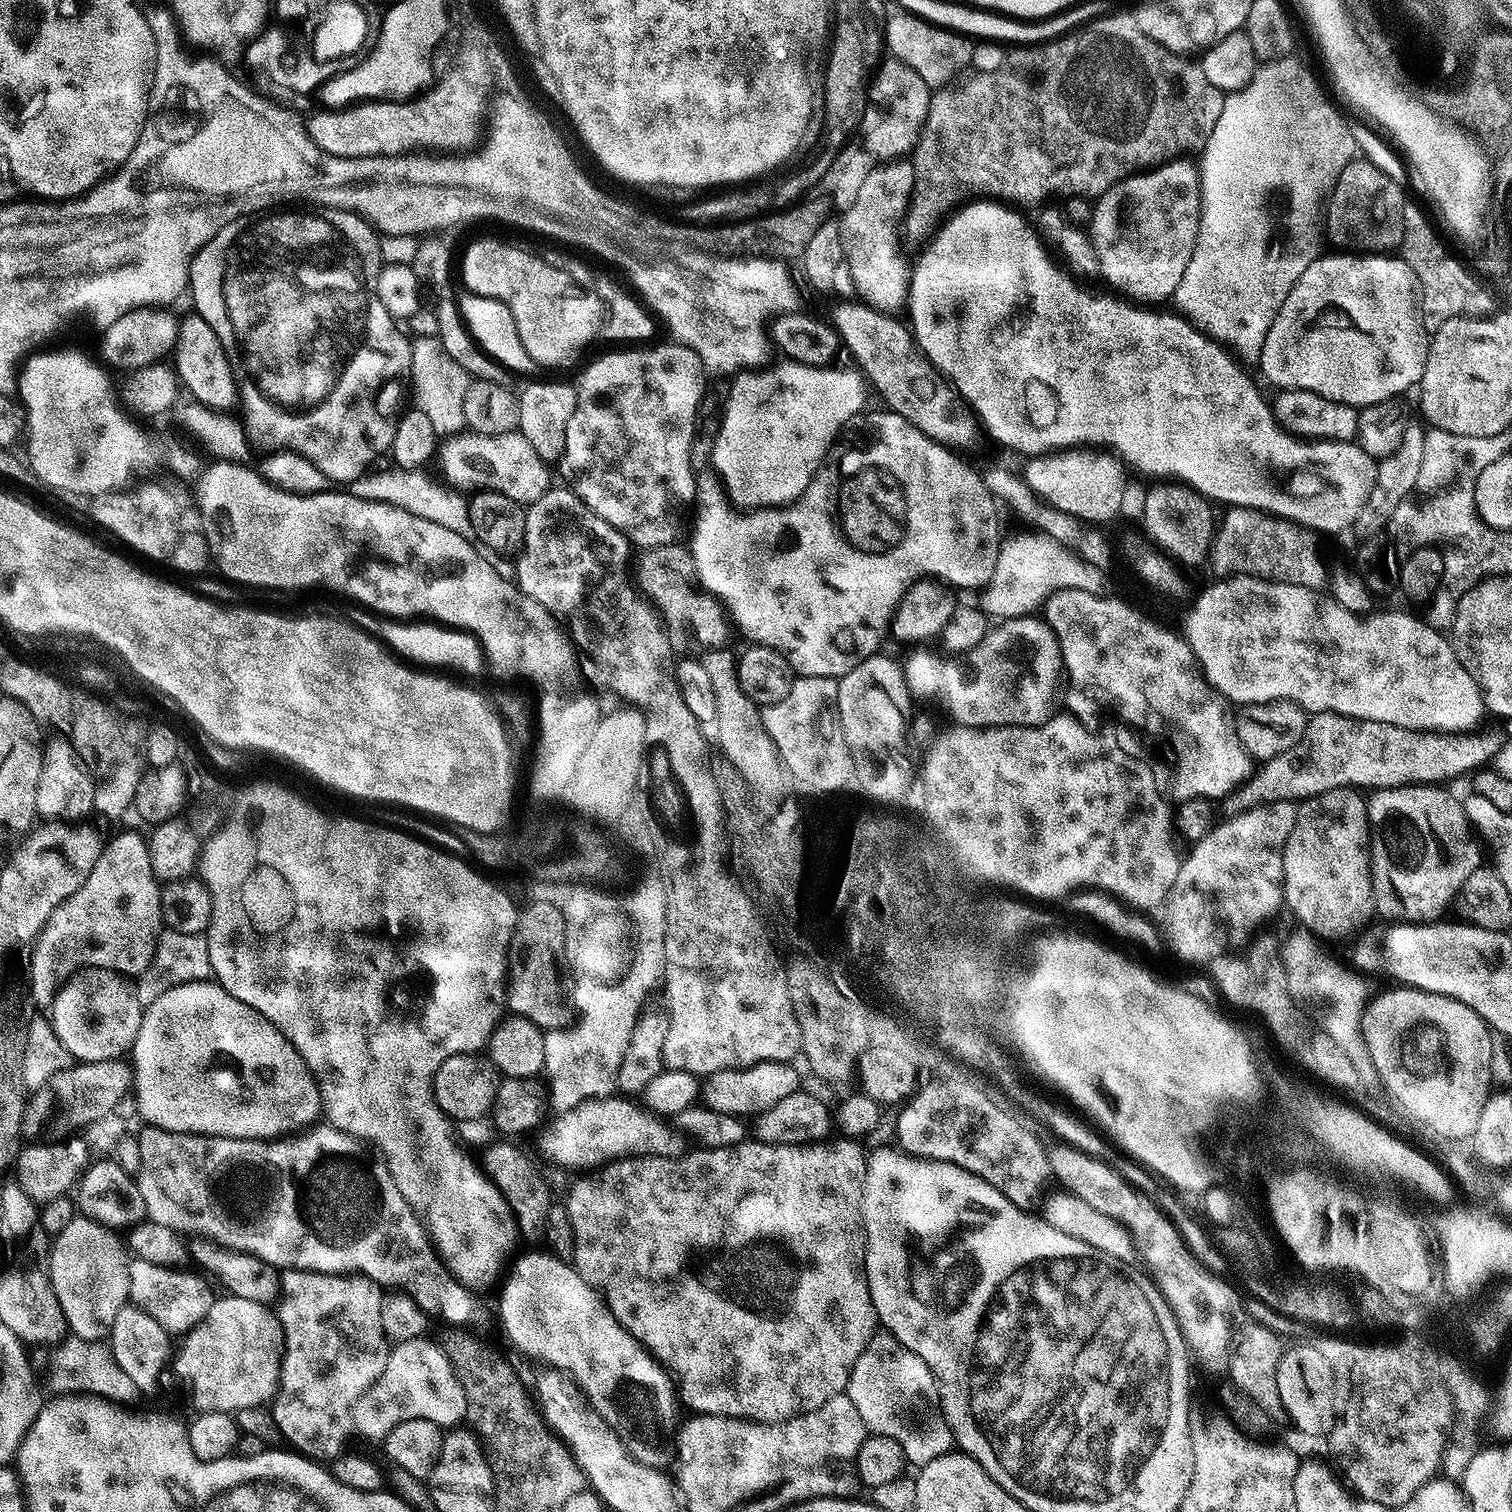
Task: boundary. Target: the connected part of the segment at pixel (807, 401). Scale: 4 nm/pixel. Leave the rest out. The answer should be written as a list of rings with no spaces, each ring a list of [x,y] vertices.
[[[773,363],[763,370],[745,370],[731,377],[729,384],[732,385],[724,400],[724,416],[722,412],[718,420],[712,441],[711,467],[722,481],[729,501],[740,510],[782,508],[796,503],[827,460],[838,437],[865,411],[864,403],[870,397],[863,375],[853,367],[782,363]]]

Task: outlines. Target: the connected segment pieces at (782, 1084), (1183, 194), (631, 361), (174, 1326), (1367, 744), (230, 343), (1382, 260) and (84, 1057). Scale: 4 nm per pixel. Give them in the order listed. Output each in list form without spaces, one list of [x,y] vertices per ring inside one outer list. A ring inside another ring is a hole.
[[[785,1062],[755,1064],[752,1068],[731,1068],[728,1071],[716,1072],[703,1081],[702,1104],[704,1100],[709,1113],[755,1118],[761,1112],[770,1110],[770,1106],[778,1106],[782,1098],[794,1094],[801,1087],[800,1076],[792,1067],[791,1063]]]
[[[1177,158],[1160,164],[1157,168],[1149,168],[1147,172],[1138,172],[1135,176],[1127,176],[1119,180],[1113,188],[1106,190],[1103,196],[1095,201],[1092,209],[1092,222],[1090,225],[1090,239],[1092,249],[1096,255],[1096,268],[1100,276],[1109,284],[1113,293],[1119,294],[1129,302],[1140,306],[1160,306],[1163,300],[1171,301],[1175,297],[1178,286],[1182,282],[1182,274],[1186,274],[1186,266],[1190,262],[1190,254],[1194,254],[1194,246],[1198,238],[1198,222],[1200,221],[1200,169],[1188,158]]]
[[[675,342],[660,344],[657,348],[646,348],[650,346],[632,346],[629,352],[608,352],[605,356],[597,358],[593,364],[588,364],[584,368],[584,373],[580,376],[580,384],[576,388],[576,405],[574,414],[570,414],[570,422],[566,422],[566,432],[564,434],[564,450],[560,454],[558,467],[560,476],[565,485],[571,488],[573,494],[582,498],[598,518],[606,518],[610,526],[618,529],[628,540],[629,544],[637,549],[643,550],[673,543],[680,532],[680,523],[684,520],[684,511],[689,511],[690,505],[696,499],[696,476],[690,462],[690,446],[698,431],[698,413],[700,408],[700,395],[704,392],[704,379],[706,373],[698,354],[686,346]]]
[[[133,1259],[128,1264],[129,1301],[154,1318],[162,1330],[169,1334],[189,1332],[208,1313],[214,1299],[212,1288],[203,1275],[195,1276],[183,1270],[180,1266],[156,1265],[139,1259]]]
[[[1318,712],[1309,719],[1304,728],[1302,738],[1290,750],[1265,760],[1253,771],[1252,775],[1240,787],[1235,788],[1222,801],[1223,815],[1232,817],[1242,814],[1260,804],[1288,800],[1303,802],[1320,796],[1323,792],[1353,787],[1357,790],[1379,790],[1382,788],[1402,788],[1409,784],[1427,784],[1429,786],[1447,785],[1447,780],[1455,776],[1467,777],[1477,770],[1483,769],[1490,758],[1495,757],[1498,743],[1484,730],[1476,730],[1471,734],[1445,734],[1443,732],[1414,732],[1390,726],[1382,722],[1355,720],[1349,716],[1339,716],[1333,712]]]
[[[317,207],[315,210],[300,210],[304,212],[288,211],[292,210],[268,210],[263,214],[243,216],[222,226],[222,230],[218,230],[218,234],[214,234],[214,238],[210,238],[210,242],[206,242],[206,246],[202,246],[202,250],[198,250],[198,254],[190,261],[187,291],[190,296],[192,292],[195,315],[210,322],[210,330],[218,334],[218,342],[222,342],[222,350],[226,350],[226,358],[236,376],[236,385],[240,388],[240,404],[244,408],[242,432],[247,442],[249,440],[254,447],[268,454],[296,452],[318,467],[333,485],[346,486],[367,473],[376,464],[375,460],[385,455],[394,442],[398,417],[402,412],[400,403],[404,400],[404,392],[406,396],[406,381],[412,375],[412,340],[403,331],[400,333],[396,329],[399,328],[397,321],[393,320],[386,306],[382,306],[376,293],[376,273],[382,264],[381,237],[376,229],[364,217],[357,216],[355,212],[344,212],[341,208]]]
[[[1374,254],[1371,256],[1332,255],[1336,256],[1321,255],[1314,262],[1310,262],[1310,266],[1306,266],[1305,272],[1302,273],[1302,278],[1298,278],[1298,282],[1294,282],[1294,290],[1290,290],[1290,294],[1286,294],[1286,302],[1282,302],[1282,306],[1266,334],[1266,342],[1262,342],[1262,354],[1258,361],[1260,372],[1276,387],[1276,390],[1313,392],[1335,404],[1345,404],[1347,408],[1359,410],[1381,404],[1387,400],[1395,401],[1400,398],[1396,396],[1402,395],[1403,392],[1408,392],[1411,388],[1413,391],[1419,385],[1422,374],[1426,370],[1428,340],[1426,339],[1426,329],[1422,323],[1416,282],[1412,279],[1412,274],[1407,266],[1404,265],[1403,259],[1392,254]]]
[[[84,968],[68,977],[56,992],[50,1009],[50,1023],[58,1042],[68,1051],[73,1061],[89,1064],[119,1060],[131,1053],[134,1038],[138,1038],[138,1026],[142,1022],[142,1006],[136,1000],[133,985],[125,977],[101,968]]]

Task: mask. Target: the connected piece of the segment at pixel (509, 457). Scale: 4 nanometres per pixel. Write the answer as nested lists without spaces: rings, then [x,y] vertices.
[[[465,430],[457,435],[449,436],[439,445],[438,460],[440,472],[445,485],[456,490],[487,490],[501,492],[506,498],[514,498],[514,502],[522,505],[533,504],[550,487],[548,481],[549,465],[526,442],[526,438],[518,430],[498,434],[497,436],[479,436],[476,432]]]

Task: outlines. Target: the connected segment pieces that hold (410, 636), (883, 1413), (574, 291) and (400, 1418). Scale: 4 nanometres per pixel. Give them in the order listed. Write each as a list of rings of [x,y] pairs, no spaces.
[[[354,606],[347,619],[383,643],[399,657],[418,666],[436,670],[454,670],[468,676],[478,676],[486,670],[486,657],[480,641],[472,633],[430,620],[399,620],[383,618],[362,606]]]
[[[872,1339],[866,1350],[862,1350],[858,1362],[854,1362],[848,1374],[848,1401],[858,1410],[865,1429],[871,1435],[896,1442],[909,1465],[934,1462],[934,1458],[953,1451],[954,1441],[952,1431],[935,1407],[928,1408],[924,1397],[934,1384],[931,1373],[913,1352],[905,1352],[895,1343],[884,1340]]]
[[[476,240],[464,252],[464,265],[459,265],[458,272],[464,275],[463,287],[474,295],[497,299],[510,310],[518,336],[526,353],[539,366],[545,364],[560,364],[567,356],[575,354],[579,348],[584,348],[596,336],[596,331],[602,328],[602,303],[597,295],[588,288],[578,285],[562,270],[547,265],[542,255],[523,252],[512,244],[503,244],[500,240]]]
[[[419,1338],[395,1345],[385,1355],[384,1369],[379,1378],[362,1394],[352,1406],[352,1426],[355,1435],[365,1436],[368,1440],[383,1441],[394,1426],[402,1422],[410,1422],[414,1418],[422,1418],[426,1422],[434,1422],[441,1430],[451,1429],[468,1415],[464,1391],[456,1380],[456,1373],[452,1371],[452,1361],[448,1359],[447,1351],[435,1348],[427,1338]]]

